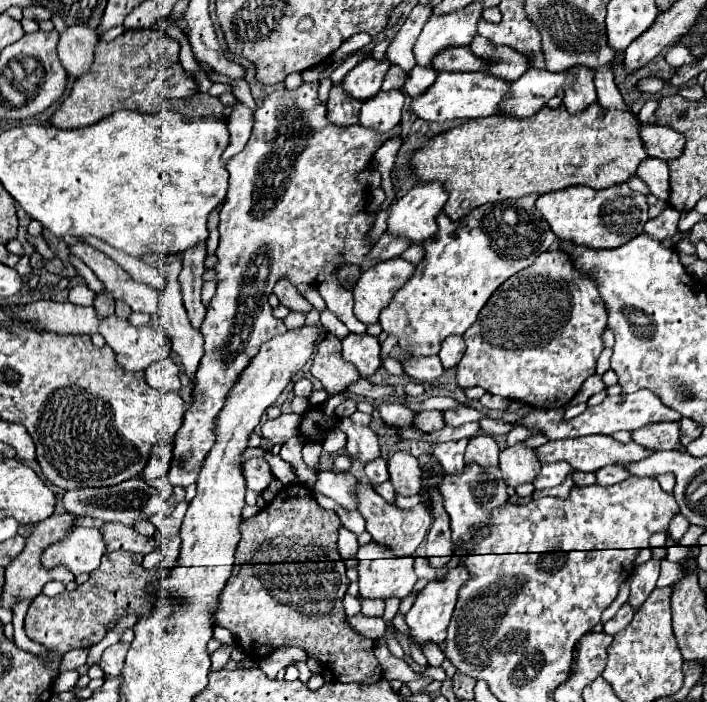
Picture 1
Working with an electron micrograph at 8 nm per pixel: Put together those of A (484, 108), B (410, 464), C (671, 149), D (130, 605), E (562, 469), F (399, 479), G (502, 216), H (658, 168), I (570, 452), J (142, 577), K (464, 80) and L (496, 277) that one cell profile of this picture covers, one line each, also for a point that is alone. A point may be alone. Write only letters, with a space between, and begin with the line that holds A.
A K
B F
C
D J
E
G L
H
I

